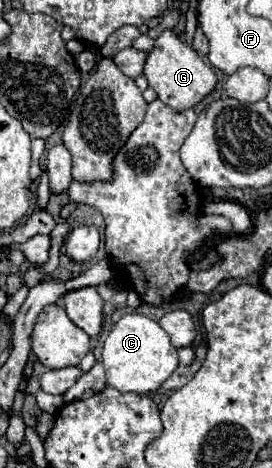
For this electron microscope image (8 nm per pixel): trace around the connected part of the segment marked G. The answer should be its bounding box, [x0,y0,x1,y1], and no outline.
[144,30,216,112]

